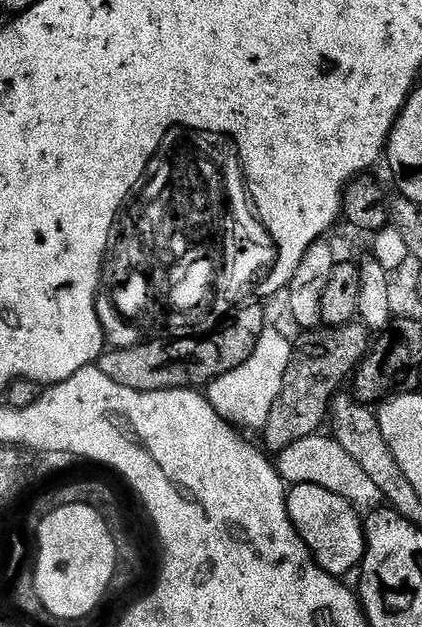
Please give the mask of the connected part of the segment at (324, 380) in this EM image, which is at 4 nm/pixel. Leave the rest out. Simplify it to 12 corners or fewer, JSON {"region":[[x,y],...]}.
{"region":[[362,323],[292,348],[261,430],[277,455],[324,428],[332,397],[369,352]]}

